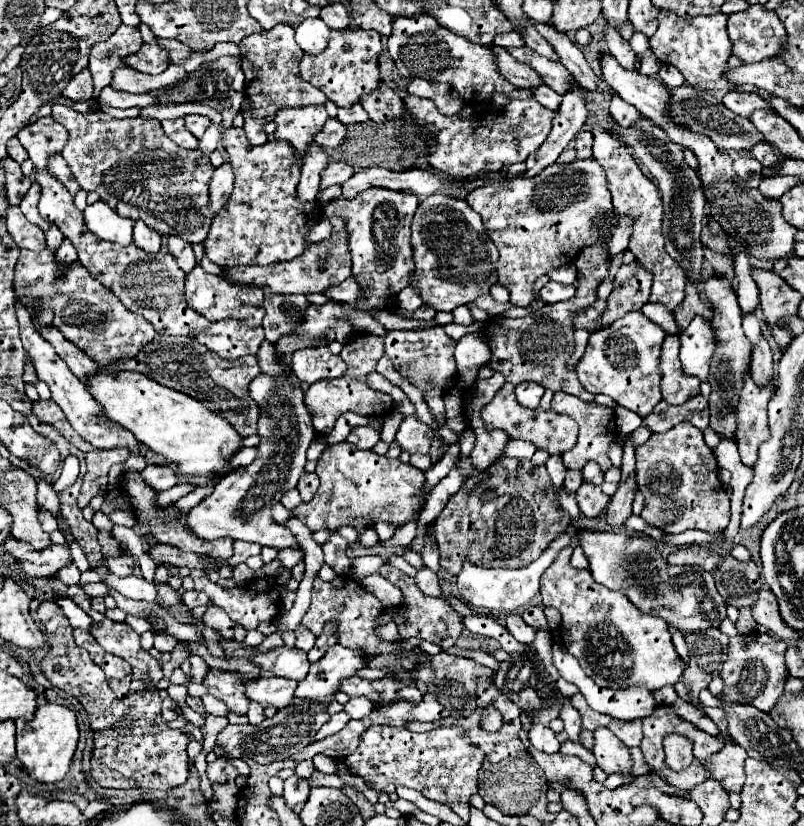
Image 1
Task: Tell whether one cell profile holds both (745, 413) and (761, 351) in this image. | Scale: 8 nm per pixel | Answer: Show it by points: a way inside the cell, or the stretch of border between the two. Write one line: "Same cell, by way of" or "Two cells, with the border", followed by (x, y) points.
Two cells, with the border (749, 372), (752, 374), (752, 379), (754, 379), (754, 381), (757, 384), (766, 384), (768, 383), (768, 381), (773, 380)

